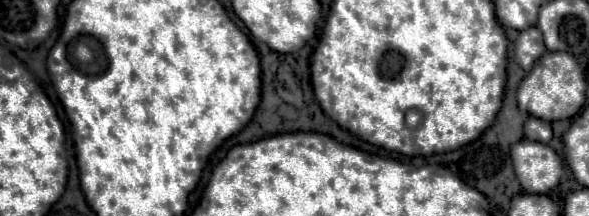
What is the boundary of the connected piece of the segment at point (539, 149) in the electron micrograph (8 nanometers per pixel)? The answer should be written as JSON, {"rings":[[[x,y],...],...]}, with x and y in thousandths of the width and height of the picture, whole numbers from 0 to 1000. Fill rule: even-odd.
{"rings":[[[885,644],[868,690],[868,745],[891,894],[932,894],[949,856],[956,764],[932,671]]]}

